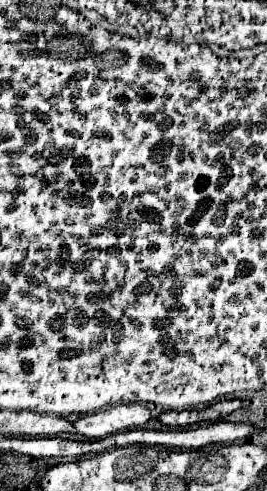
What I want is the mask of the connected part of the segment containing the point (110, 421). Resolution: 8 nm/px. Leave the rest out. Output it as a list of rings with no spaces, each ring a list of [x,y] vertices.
[[[123,404],[123,406],[113,406],[105,412],[87,414],[77,422],[73,422],[73,426],[77,434],[97,440],[97,438],[107,438],[121,430],[143,426],[149,418],[151,414],[143,404]]]

